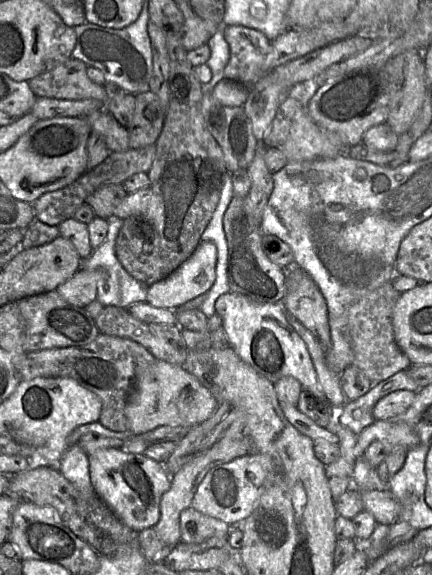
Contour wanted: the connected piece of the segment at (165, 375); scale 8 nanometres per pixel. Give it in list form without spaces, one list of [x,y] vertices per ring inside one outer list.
[[[156,360],[136,377],[126,402],[125,414],[130,431],[140,435],[161,426],[197,426],[209,419],[217,407],[218,402],[211,392],[183,366]]]

